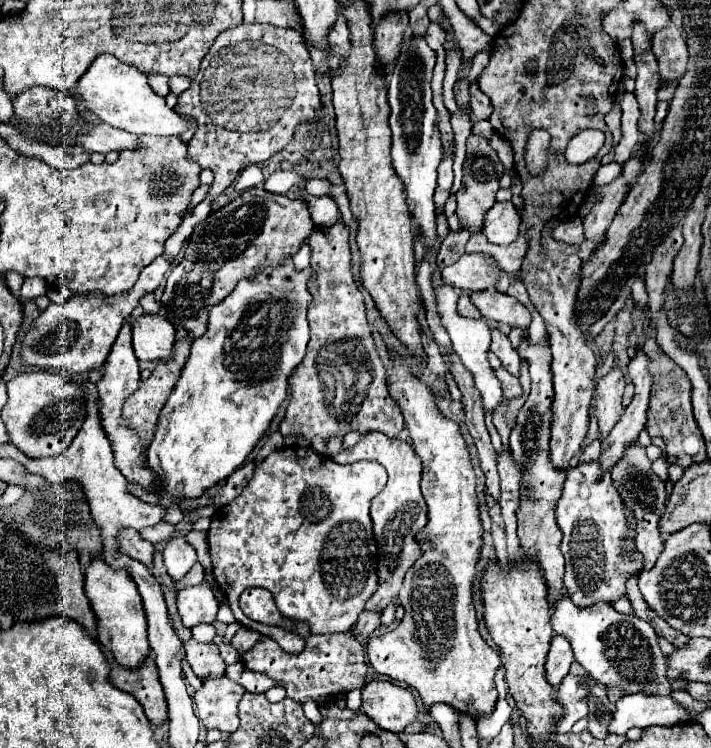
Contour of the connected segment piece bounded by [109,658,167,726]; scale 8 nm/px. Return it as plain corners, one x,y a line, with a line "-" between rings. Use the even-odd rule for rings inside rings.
109,658
109,664
113,668
111,684
135,696
153,726
165,724
167,722
167,702
163,696
163,688
159,684
155,662
149,658
143,664
143,668
135,668
135,670
127,670
119,666
113,658

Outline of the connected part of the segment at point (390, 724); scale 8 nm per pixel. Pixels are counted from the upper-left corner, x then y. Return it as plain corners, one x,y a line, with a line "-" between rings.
373,680
361,690
361,710
383,730
403,732
403,728
417,718
417,704
409,690
387,682

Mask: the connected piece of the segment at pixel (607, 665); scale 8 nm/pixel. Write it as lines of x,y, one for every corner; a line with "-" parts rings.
563,596
561,600
557,600
553,604
553,612
551,612
551,626
553,632
567,634
567,638
571,640
571,646
575,648
575,660
587,670
587,674
591,678
595,678
597,682
603,682
605,686
619,686
623,690
627,690
629,694
635,692
647,692
647,694
661,694
661,696
671,696
671,682
665,678
665,670
667,670
667,660
665,654
661,652
659,644
657,644
657,634
651,628
649,622
639,620
635,614
619,614
613,606
609,604
595,604
591,608
577,608
567,596

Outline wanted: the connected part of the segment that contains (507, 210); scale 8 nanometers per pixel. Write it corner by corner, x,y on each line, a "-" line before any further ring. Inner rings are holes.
495,202
483,220
483,234
491,244
507,246
519,236
521,218
513,202

